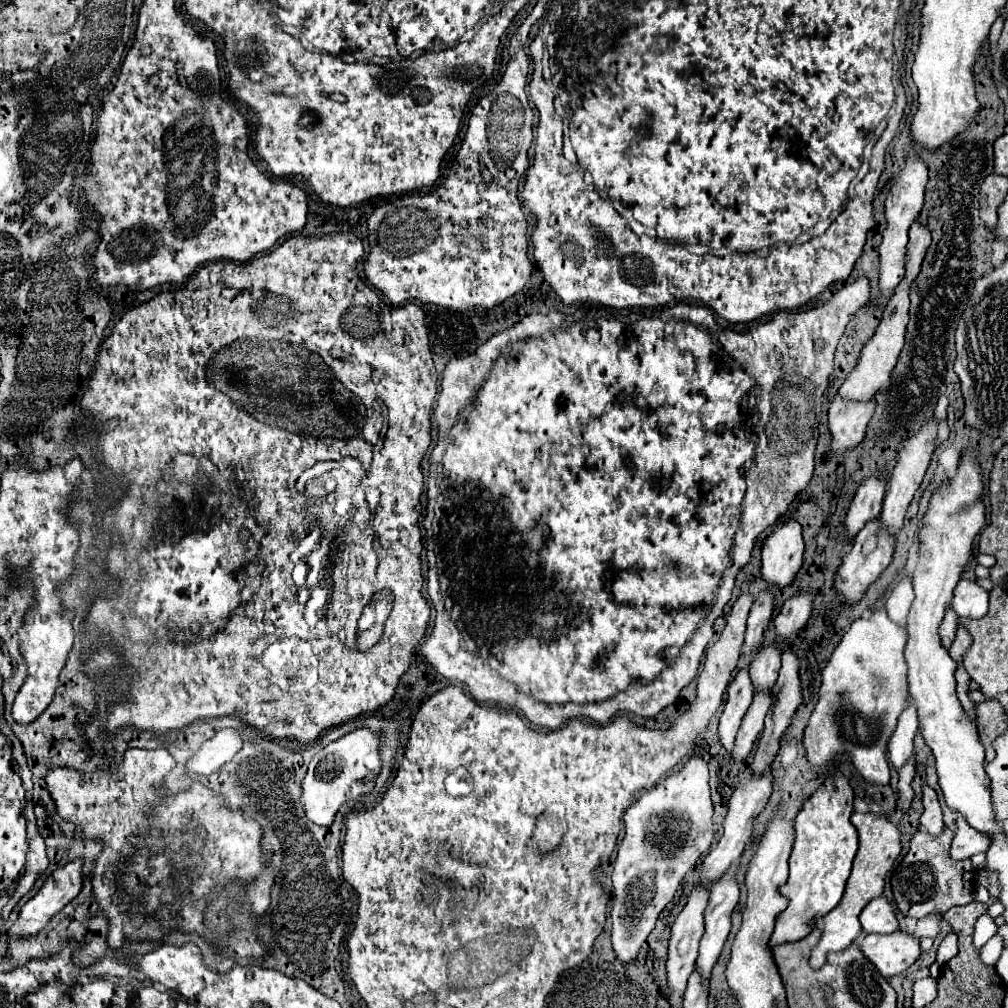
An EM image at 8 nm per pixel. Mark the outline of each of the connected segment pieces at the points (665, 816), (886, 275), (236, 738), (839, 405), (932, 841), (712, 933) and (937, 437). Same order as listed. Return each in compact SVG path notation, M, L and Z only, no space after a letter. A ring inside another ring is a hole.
M701 757L689 759L681 771L671 773L651 791L643 793L635 805L625 811L625 837L619 845L617 858L613 864L611 876L613 884L613 929L611 929L611 945L621 959L621 963L631 963L647 935L653 931L659 913L667 907L667 903L675 897L675 891L681 879L695 867L703 853L707 853L713 841L713 803L709 793L709 767ZM655 819L661 821L677 821L687 823L689 831L685 833L683 845L653 843L647 839L651 823Z
M909 155L905 167L901 169L901 175L897 177L895 185L889 191L889 197L885 201L885 219L887 227L883 231L883 241L879 245L879 289L881 293L889 299L903 277L905 271L905 251L907 251L907 233L911 223L919 217L921 207L923 207L923 193L927 185L927 165L919 155Z
M221 729L207 739L185 763L189 775L211 775L241 749L241 735L235 729Z
M839 395L829 405L829 431L831 449L835 455L843 455L847 449L857 447L865 437L865 427L873 417L875 401L849 401Z
M945 827L945 831L939 837L933 837L925 831L917 831L911 837L911 849L903 857L903 861L895 867L891 875L893 895L897 901L897 907L903 915L921 919L933 911L947 911L955 905L967 905L971 901L971 895L975 891L975 877L977 871L971 867L971 861L953 861L949 857L953 831Z
M727 871L723 879L719 879L711 887L707 911L705 917L705 933L699 941L699 957L697 957L697 971L703 977L703 985L709 985L711 969L715 965L715 959L719 957L723 943L731 929L731 911L735 909L739 901L739 887L735 881L735 871Z
M931 419L929 423L925 423L915 435L911 435L911 439L907 439L899 451L899 459L897 459L897 465L893 469L893 475L891 475L891 481L889 481L889 487L887 487L887 495L883 499L883 509L881 509L881 515L879 515L879 521L881 521L881 527L891 533L893 537L897 537L899 529L903 527L903 515L915 495L915 491L919 489L921 481L923 481L923 475L929 467L929 461L931 461L931 455L935 451L935 447L939 443L943 443L945 439L949 437L949 427L945 421L935 421Z

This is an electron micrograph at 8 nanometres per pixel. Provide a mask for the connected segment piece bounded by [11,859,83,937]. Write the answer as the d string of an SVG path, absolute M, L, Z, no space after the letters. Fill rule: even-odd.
M73 859L65 867L53 871L37 895L23 905L17 921L11 927L11 935L25 937L39 933L57 911L73 901L83 887L81 867L83 859Z

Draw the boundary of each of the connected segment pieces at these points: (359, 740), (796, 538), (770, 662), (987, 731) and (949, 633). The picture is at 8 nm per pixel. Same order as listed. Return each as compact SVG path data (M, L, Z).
M357 729L347 733L345 737L323 747L309 763L307 775L301 781L301 805L315 825L331 825L339 807L349 801L369 793L375 785L375 777L381 771L379 761L379 737L369 729Z
M797 521L781 525L773 535L767 537L763 545L761 577L769 587L783 589L793 583L803 563L803 549L805 545L801 537L801 525Z
M761 647L751 665L749 665L749 675L753 681L753 689L757 691L767 691L775 685L777 671L781 667L781 651L777 647Z
M991 699L975 703L975 717L977 717L979 741L981 741L985 751L985 762L989 763L995 758L991 739L1007 729L1003 707L997 701L991 701Z
M949 607L947 609L947 613L945 613L945 619L943 619L943 623L941 623L941 627L939 627L939 635L941 635L941 643L943 643L943 647L951 647L951 643L955 641L955 631L957 631L957 613Z

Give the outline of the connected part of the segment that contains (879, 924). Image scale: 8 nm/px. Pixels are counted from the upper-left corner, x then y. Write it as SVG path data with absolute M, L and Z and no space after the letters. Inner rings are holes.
M885 897L871 899L859 915L865 933L893 933L899 929L893 907Z

